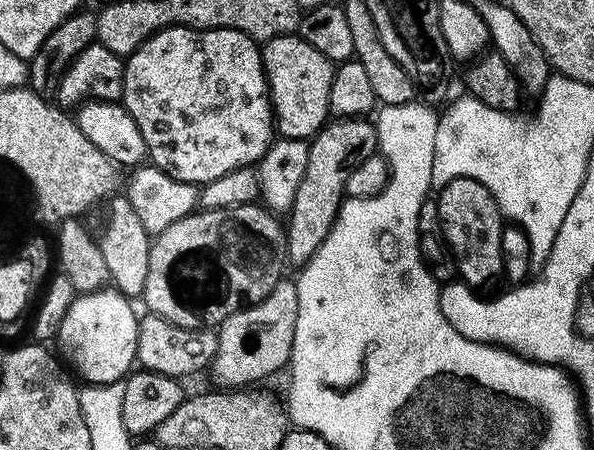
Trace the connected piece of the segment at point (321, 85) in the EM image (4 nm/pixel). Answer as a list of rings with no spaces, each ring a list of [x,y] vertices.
[[[297,33],[276,35],[263,47],[265,76],[269,79],[269,98],[273,100],[275,127],[289,139],[305,139],[317,134],[330,118],[329,94],[335,67],[318,49]]]

